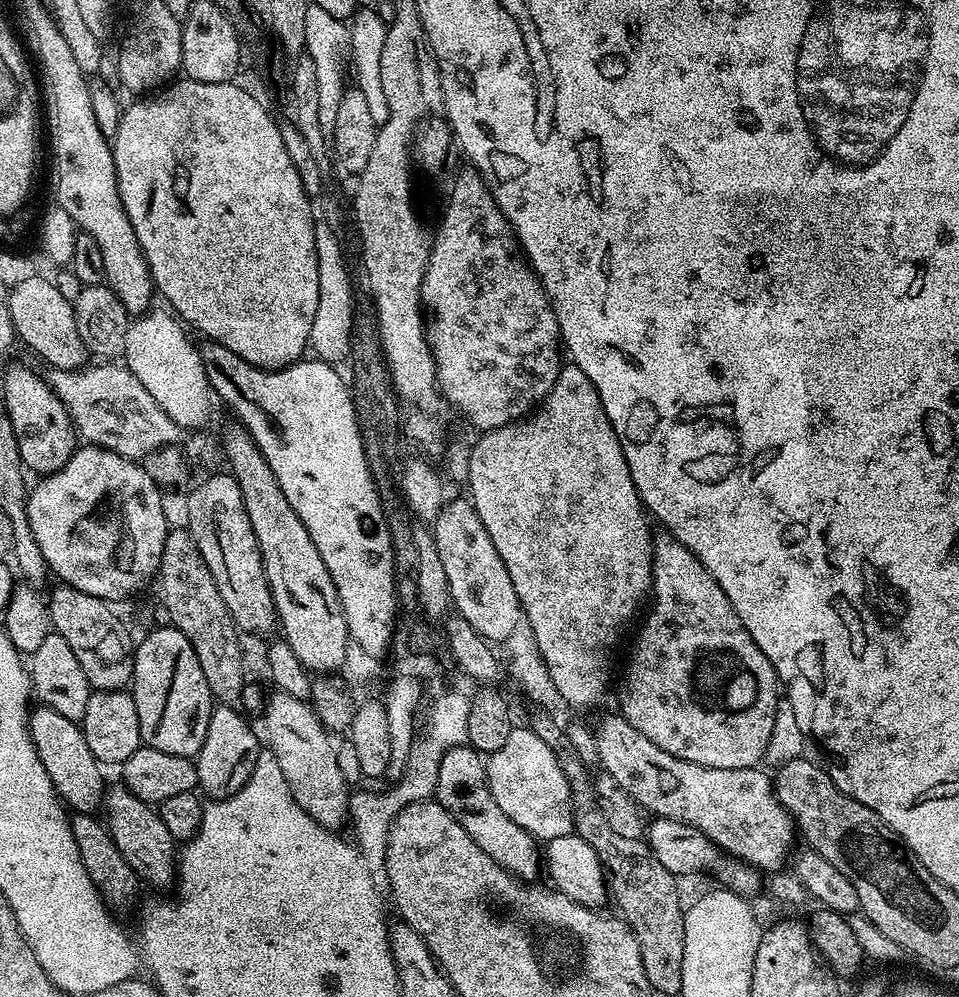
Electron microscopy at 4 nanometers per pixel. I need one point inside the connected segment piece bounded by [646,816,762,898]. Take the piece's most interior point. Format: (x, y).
(684, 850)

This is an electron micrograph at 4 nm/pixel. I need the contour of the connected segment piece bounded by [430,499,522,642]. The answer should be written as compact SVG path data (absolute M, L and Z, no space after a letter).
M467 499L445 503L438 518L431 521L430 529L434 542L437 543L438 555L446 570L446 582L449 583L449 594L455 611L466 619L478 635L489 642L501 642L510 634L514 625L522 617L518 594L514 594L514 582L510 582L510 574L498 558L498 550L494 550L494 542L490 542L490 534L486 534L486 526L482 526L482 518L474 510Z

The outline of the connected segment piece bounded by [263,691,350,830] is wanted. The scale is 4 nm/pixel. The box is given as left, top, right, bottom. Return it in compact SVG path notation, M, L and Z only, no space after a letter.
M273 691L264 708L264 732L267 747L282 766L282 778L290 786L290 794L306 814L324 828L340 830L349 823L348 797L350 786L338 770L337 745L322 721L316 717L308 700L299 700L285 692Z

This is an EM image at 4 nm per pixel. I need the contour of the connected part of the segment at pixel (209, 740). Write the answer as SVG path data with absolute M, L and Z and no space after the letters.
M213 707L210 726L206 726L202 750L194 757L199 791L212 800L225 800L238 794L238 790L246 786L258 762L258 754L262 750L262 740L258 732L256 737L255 730L239 716L238 712L235 707Z

